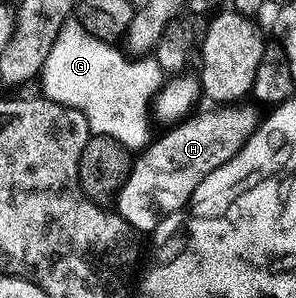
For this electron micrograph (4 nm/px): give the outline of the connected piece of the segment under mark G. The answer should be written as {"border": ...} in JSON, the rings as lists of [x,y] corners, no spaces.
{"border":[[[66,21],[56,36],[56,44],[52,44],[52,52],[48,52],[48,60],[42,65],[41,93],[53,102],[79,110],[88,120],[91,135],[111,138],[127,150],[138,152],[152,141],[150,112],[152,116],[152,103],[164,85],[164,75],[154,57],[135,60],[118,48],[92,36],[81,22]]]}

